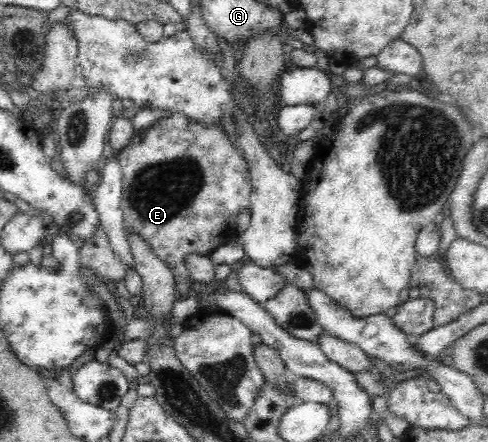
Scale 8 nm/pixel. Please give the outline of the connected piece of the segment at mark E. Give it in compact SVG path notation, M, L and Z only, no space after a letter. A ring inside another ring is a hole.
M172 114L171 117L161 117L156 126L149 129L137 130L136 134L131 138L129 145L125 146L117 156L120 168L122 169L124 186L123 197L120 203L124 218L124 227L125 229L129 227L129 229L137 231L139 235L143 235L143 239L151 245L151 249L153 249L153 251L157 253L157 256L169 266L169 269L174 275L176 294L179 294L181 290L183 292L191 292L191 289L189 288L194 288L196 286L193 280L189 281L189 275L187 275L187 271L185 271L185 267L183 267L183 257L188 252L197 252L208 255L217 247L231 242L238 232L236 230L237 225L235 224L237 214L250 206L252 184L250 181L249 166L247 165L246 160L244 160L244 157L241 157L240 151L240 148L233 147L233 143L225 137L225 132L221 131L221 129L217 129L217 127L201 127L201 125L197 125L196 122L189 122L180 114Z

